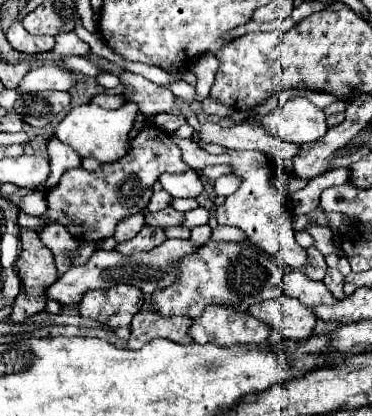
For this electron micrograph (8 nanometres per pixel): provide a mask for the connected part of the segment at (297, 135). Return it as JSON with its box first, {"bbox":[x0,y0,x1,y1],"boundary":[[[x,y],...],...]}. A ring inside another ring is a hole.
{"bbox":[261,97,327,145],"boundary":[[[295,97],[277,111],[261,117],[261,123],[271,135],[303,145],[321,139],[327,133],[325,111],[315,107],[305,97]]]}

